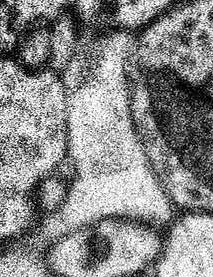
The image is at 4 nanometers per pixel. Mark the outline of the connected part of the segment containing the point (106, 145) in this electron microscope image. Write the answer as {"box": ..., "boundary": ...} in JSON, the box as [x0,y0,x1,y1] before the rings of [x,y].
{"box":[21,31,177,259],"boundary":[[[111,31],[99,35],[92,45],[84,44],[81,51],[76,53],[73,63],[69,63],[69,67],[65,67],[61,74],[67,96],[67,156],[70,164],[75,164],[75,178],[70,178],[64,205],[46,214],[38,222],[37,228],[27,239],[31,241],[22,242],[21,251],[29,259],[42,258],[51,245],[57,243],[57,239],[65,239],[65,235],[73,235],[73,231],[85,231],[97,223],[131,221],[147,227],[167,227],[176,216],[177,210],[171,204],[165,187],[161,187],[153,167],[147,163],[145,147],[133,123],[129,80],[132,52],[132,34],[127,31]]]}

